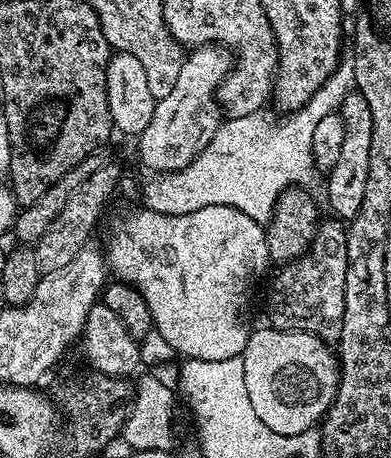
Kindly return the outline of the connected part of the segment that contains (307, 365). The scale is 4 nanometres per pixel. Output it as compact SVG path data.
M252 329L242 352L246 391L258 419L287 436L314 427L339 390L339 363L326 341L304 330Z

